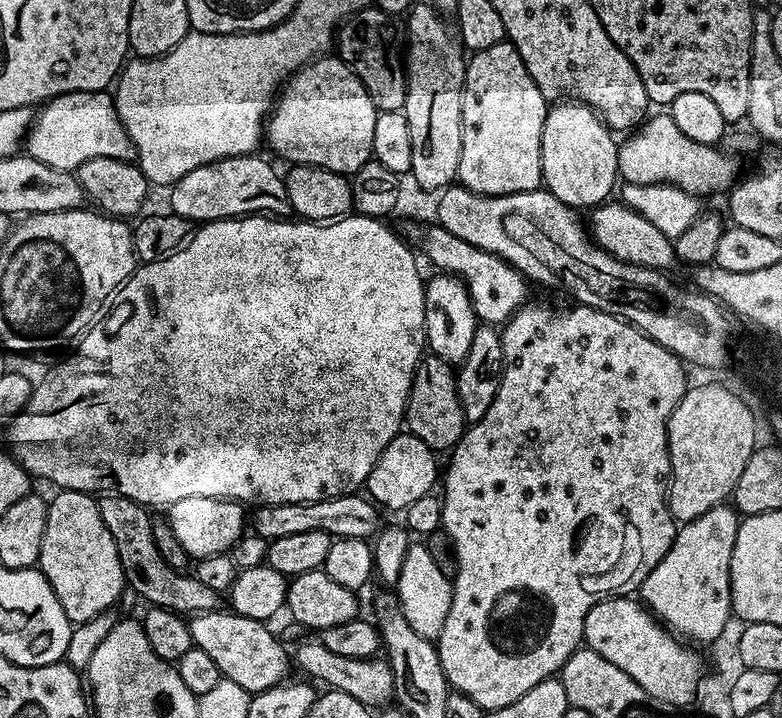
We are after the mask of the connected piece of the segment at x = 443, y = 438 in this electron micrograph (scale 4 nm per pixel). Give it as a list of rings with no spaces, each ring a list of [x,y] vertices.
[[[428,354],[421,359],[412,379],[412,389],[408,395],[406,413],[407,431],[414,433],[426,446],[430,446],[437,454],[447,453],[455,448],[466,431],[466,421],[462,402],[458,396],[456,380],[458,372],[442,358]]]

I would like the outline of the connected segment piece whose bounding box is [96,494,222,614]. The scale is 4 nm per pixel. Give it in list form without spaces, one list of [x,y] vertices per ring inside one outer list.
[[[115,494],[101,495],[96,505],[102,514],[102,522],[106,522],[106,530],[110,530],[110,538],[114,538],[114,546],[118,546],[127,587],[131,591],[133,588],[145,600],[145,605],[181,614],[214,612],[221,607],[221,593],[198,582],[194,574],[174,571],[158,554],[152,533],[153,517],[145,505]]]

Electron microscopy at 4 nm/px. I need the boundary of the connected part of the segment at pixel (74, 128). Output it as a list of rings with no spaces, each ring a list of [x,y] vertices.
[[[107,91],[103,92],[67,92],[47,101],[35,113],[31,128],[26,137],[27,155],[38,158],[38,162],[46,162],[46,166],[54,166],[54,170],[75,172],[90,158],[114,158],[115,160],[136,160],[136,147],[130,138],[120,115],[116,113],[113,97]]]

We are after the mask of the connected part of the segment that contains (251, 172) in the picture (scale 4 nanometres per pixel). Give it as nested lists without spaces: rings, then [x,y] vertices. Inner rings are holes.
[[[260,154],[246,156],[231,156],[210,162],[206,166],[198,166],[198,170],[190,170],[190,174],[182,174],[176,184],[171,185],[172,204],[171,211],[177,216],[186,218],[189,222],[207,222],[209,220],[232,220],[236,216],[275,216],[288,218],[293,215],[292,203],[286,194],[284,177],[272,169],[268,160],[263,160]]]

